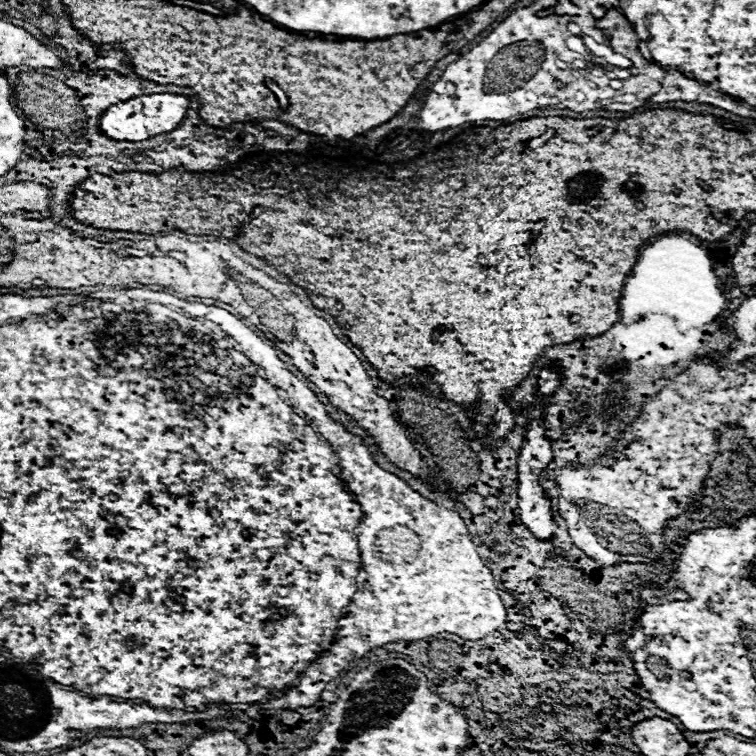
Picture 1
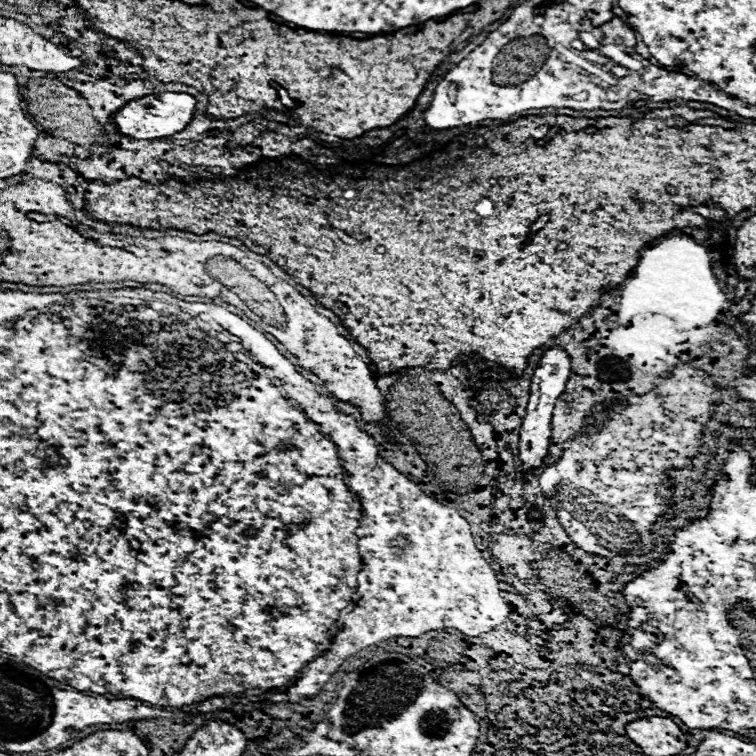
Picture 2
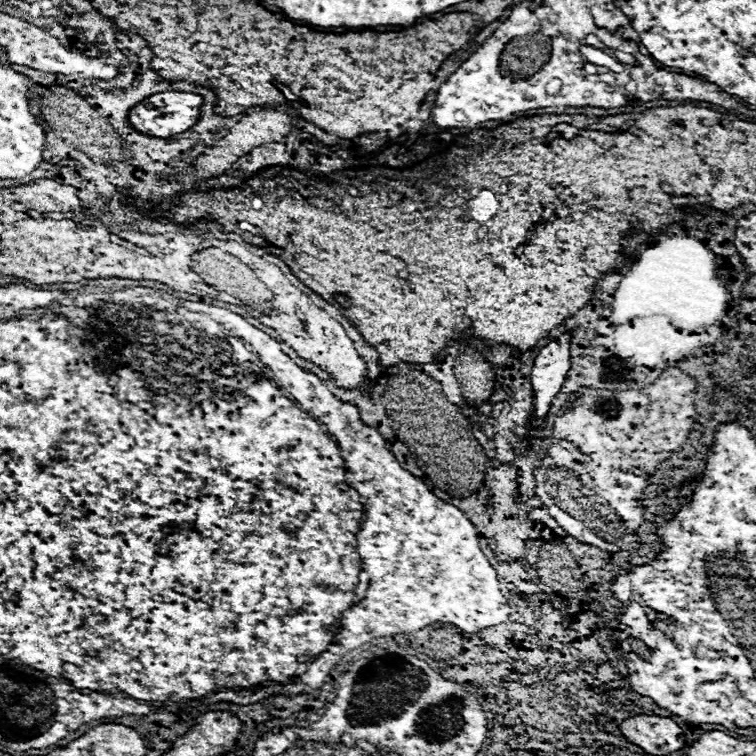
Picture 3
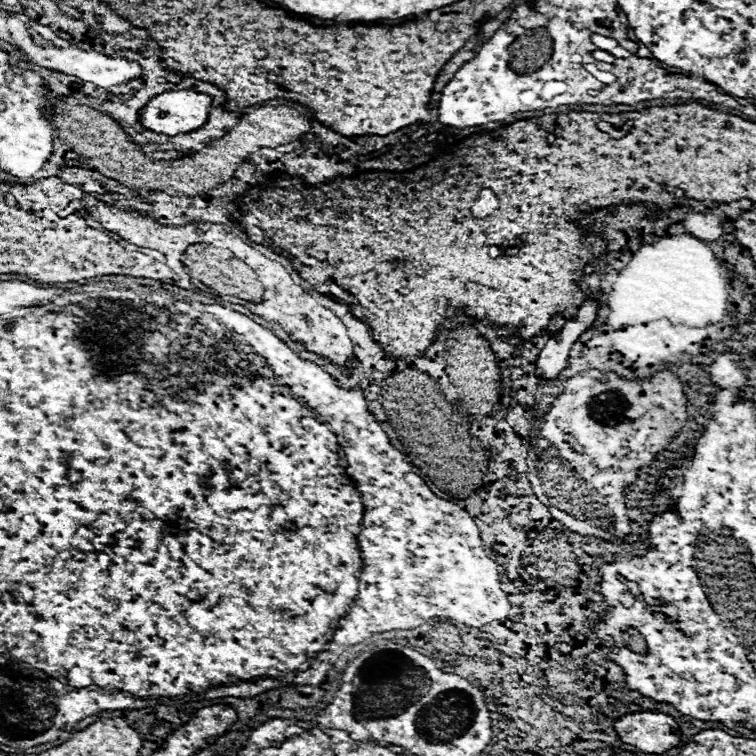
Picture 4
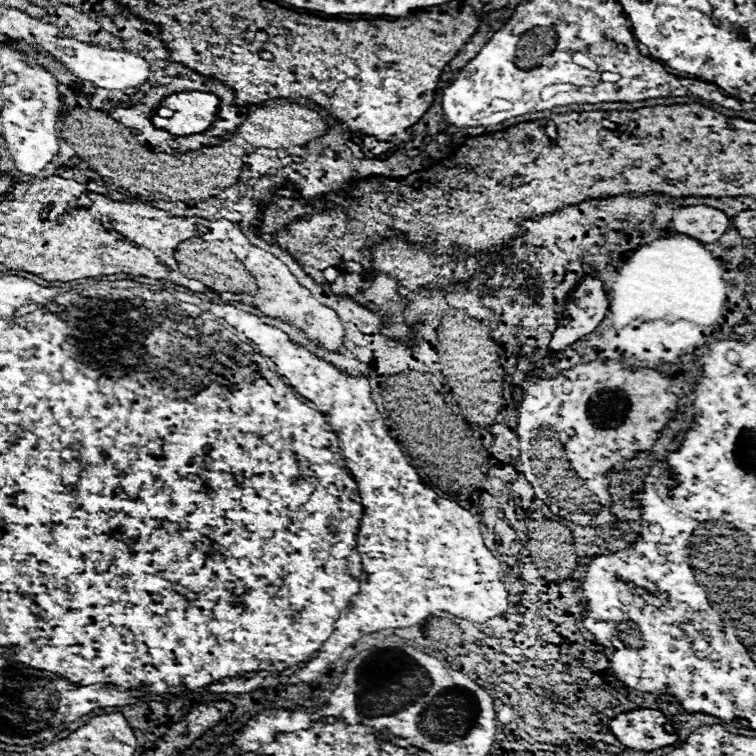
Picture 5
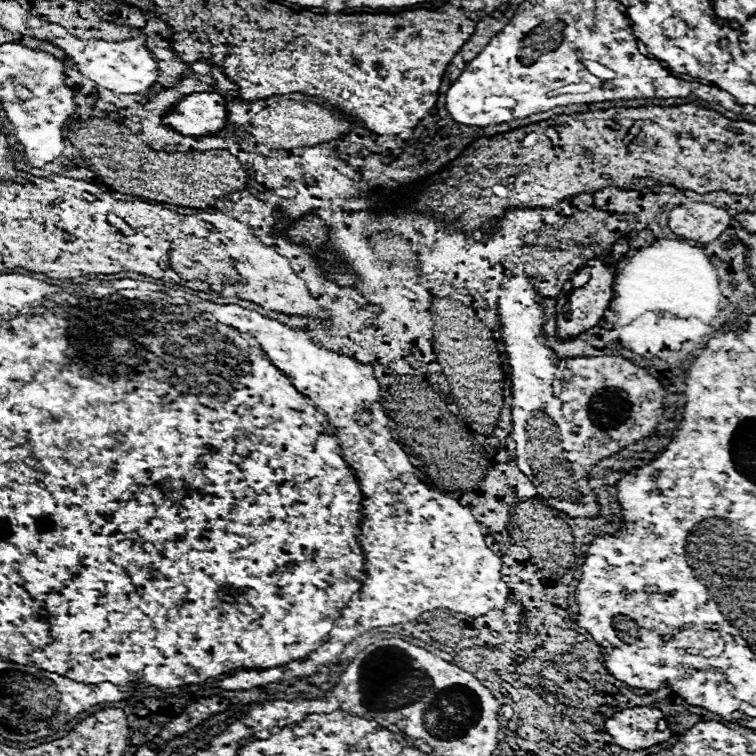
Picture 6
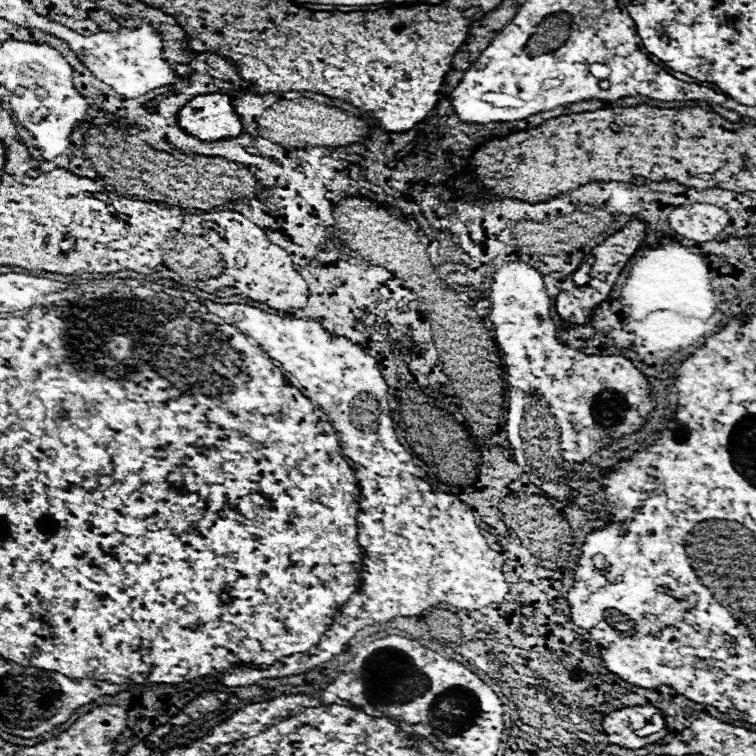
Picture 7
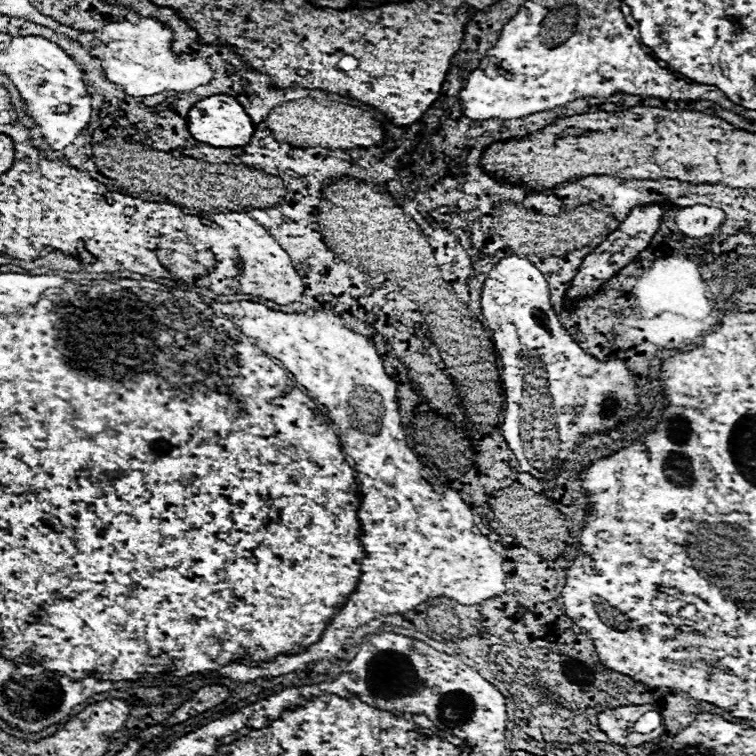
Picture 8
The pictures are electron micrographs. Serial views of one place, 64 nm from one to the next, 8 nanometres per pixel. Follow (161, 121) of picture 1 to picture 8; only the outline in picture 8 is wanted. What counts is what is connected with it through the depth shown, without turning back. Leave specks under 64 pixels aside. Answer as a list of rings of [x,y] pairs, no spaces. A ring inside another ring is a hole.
[[[216,94],[216,96],[210,96],[210,98],[196,102],[188,110],[188,126],[190,126],[190,134],[196,140],[206,142],[210,146],[218,146],[218,148],[244,146],[244,144],[248,144],[248,140],[254,132],[252,120],[244,112],[244,108],[232,96],[226,96],[226,94]]]

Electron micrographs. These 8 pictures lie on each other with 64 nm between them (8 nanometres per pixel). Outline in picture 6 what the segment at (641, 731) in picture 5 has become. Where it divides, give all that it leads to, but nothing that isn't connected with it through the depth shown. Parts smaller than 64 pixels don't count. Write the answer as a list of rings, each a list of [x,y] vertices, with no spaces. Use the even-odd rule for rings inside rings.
[[[636,706],[616,712],[606,720],[606,732],[614,738],[620,748],[642,750],[672,738],[672,730],[656,730],[658,722],[664,718],[664,712],[658,708]]]

